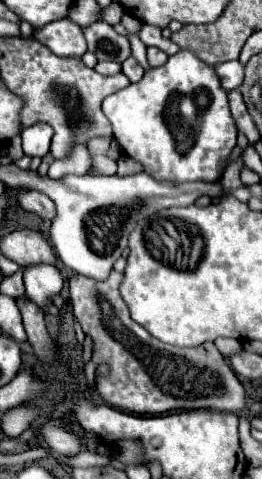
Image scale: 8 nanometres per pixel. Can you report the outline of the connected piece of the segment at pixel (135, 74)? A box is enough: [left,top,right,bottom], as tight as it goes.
[122,57,144,83]

